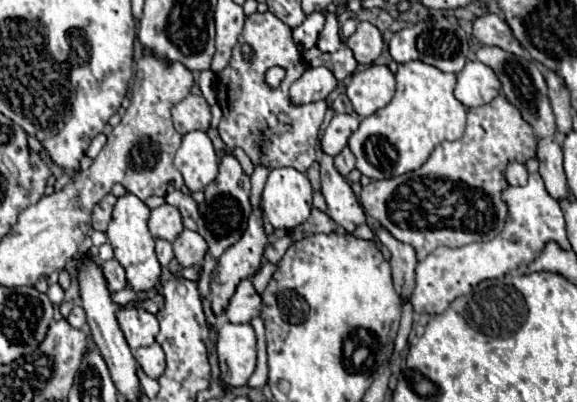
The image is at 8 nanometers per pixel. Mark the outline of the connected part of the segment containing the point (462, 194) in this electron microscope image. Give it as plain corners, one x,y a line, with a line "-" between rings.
496,97
492,103
468,109
468,127
462,139
454,143
440,143
430,159
416,171
400,177
372,181
362,187
360,203
364,213
378,221
392,237
408,243
416,249
418,259
424,259
436,247
462,247
474,241
490,241
502,231
506,217
506,203
500,199
502,189
508,185
504,179
504,167
508,161
526,163
536,155
536,137
530,123
524,121
516,105
510,105
506,97

